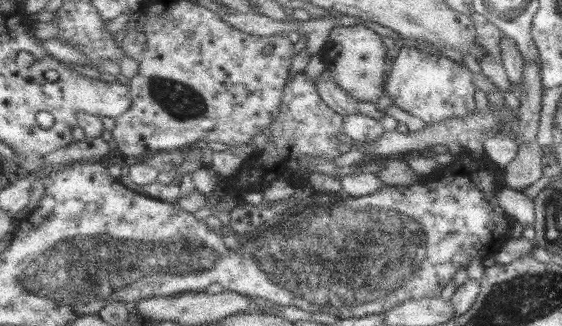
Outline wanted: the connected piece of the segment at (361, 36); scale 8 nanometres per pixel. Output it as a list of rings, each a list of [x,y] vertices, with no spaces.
[[[364,24],[335,26],[329,30],[326,44],[319,51],[326,61],[326,71],[330,73],[336,87],[358,103],[375,103],[382,96],[382,73],[387,49],[380,36]]]

